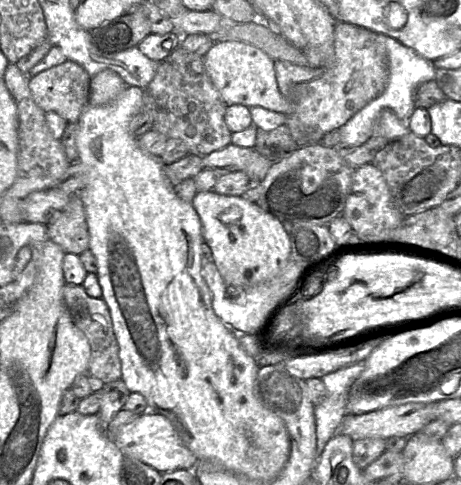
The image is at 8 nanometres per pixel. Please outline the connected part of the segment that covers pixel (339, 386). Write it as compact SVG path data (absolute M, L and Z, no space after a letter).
M361 361L331 372L321 378L326 387L326 395L314 407L317 459L327 441L338 433L341 422L347 414L346 403L349 389L364 369L365 362Z

